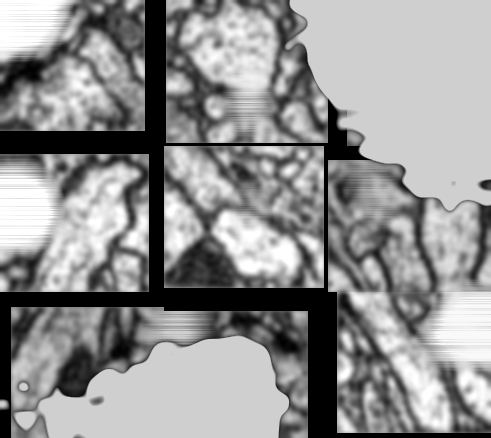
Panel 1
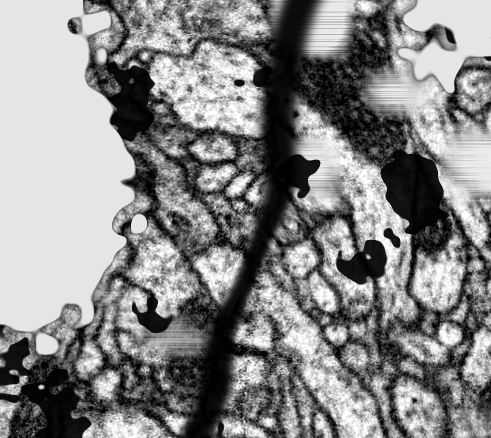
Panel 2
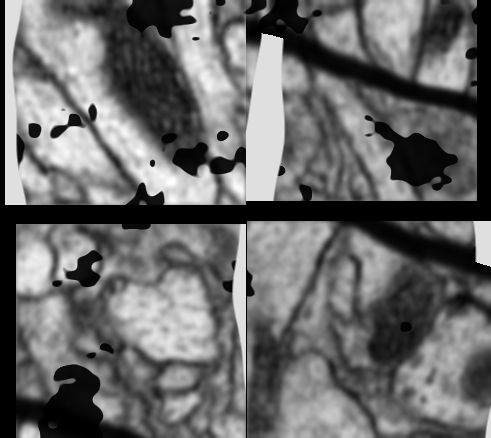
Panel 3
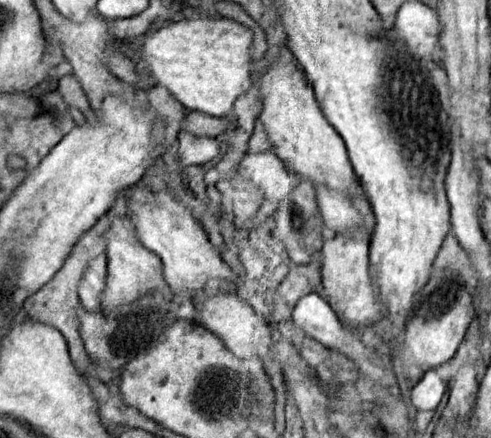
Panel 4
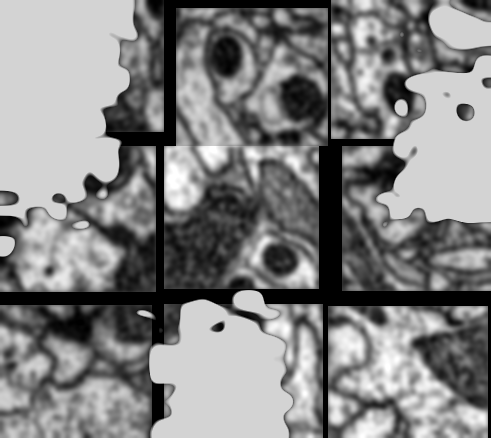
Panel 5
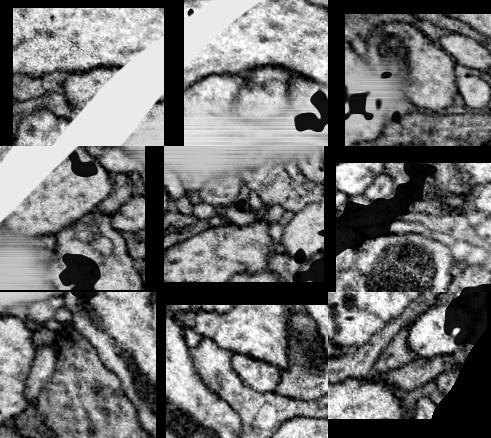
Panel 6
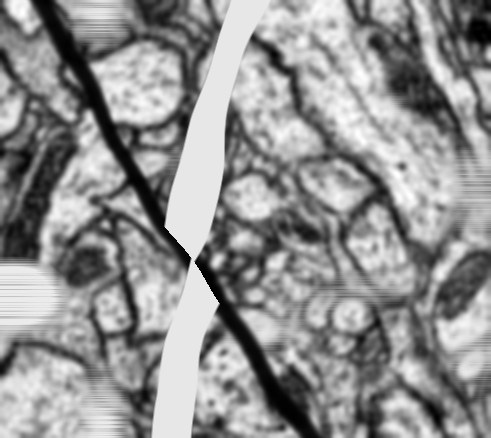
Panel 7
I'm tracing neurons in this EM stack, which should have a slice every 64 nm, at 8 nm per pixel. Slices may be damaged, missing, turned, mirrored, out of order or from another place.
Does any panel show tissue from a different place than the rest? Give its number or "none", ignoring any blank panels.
5

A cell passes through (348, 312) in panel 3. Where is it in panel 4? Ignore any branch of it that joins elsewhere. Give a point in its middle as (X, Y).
(93, 280)

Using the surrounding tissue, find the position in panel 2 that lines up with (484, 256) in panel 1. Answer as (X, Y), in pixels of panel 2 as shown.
(419, 267)

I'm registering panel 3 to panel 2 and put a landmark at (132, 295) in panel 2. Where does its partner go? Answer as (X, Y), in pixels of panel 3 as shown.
(341, 266)

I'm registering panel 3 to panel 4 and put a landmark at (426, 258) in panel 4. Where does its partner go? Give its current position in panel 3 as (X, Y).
(417, 0)

